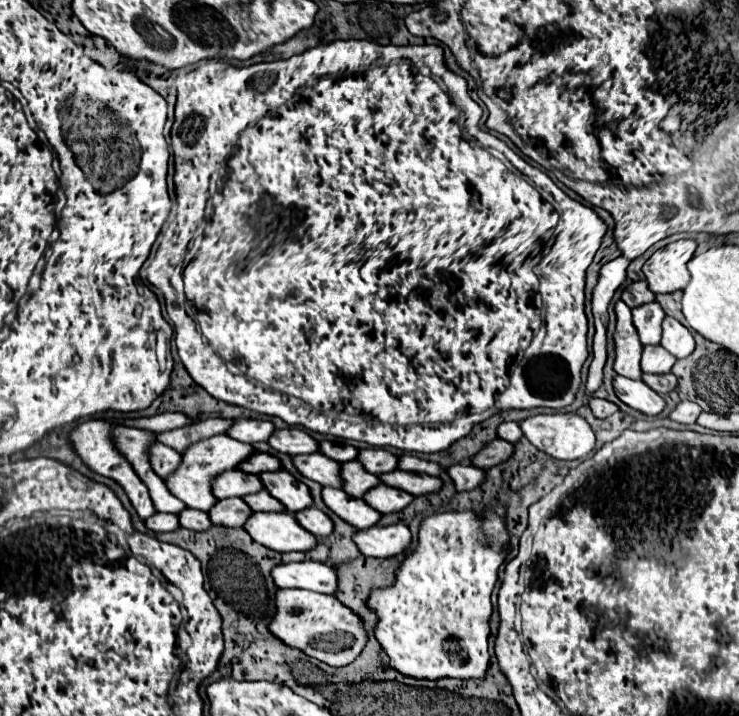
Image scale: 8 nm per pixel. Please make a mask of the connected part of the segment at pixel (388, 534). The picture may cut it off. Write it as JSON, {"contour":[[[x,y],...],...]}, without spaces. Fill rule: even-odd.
{"contour":[[[404,524],[372,526],[366,530],[356,530],[352,540],[362,556],[390,558],[406,550],[410,544],[410,530]]]}

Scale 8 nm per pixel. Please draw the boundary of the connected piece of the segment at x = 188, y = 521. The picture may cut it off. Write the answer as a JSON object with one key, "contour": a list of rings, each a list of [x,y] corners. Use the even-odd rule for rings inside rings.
{"contour":[[[184,508],[178,514],[178,522],[182,524],[182,528],[188,528],[188,530],[206,530],[206,528],[212,526],[210,518],[206,516],[206,512],[190,510],[190,508]]]}

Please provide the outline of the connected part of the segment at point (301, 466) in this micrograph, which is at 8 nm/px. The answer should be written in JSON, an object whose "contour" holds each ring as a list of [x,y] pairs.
{"contour":[[[314,452],[314,454],[302,454],[302,456],[292,456],[294,466],[304,478],[310,478],[322,486],[332,486],[332,488],[342,488],[342,478],[340,478],[340,464]]]}

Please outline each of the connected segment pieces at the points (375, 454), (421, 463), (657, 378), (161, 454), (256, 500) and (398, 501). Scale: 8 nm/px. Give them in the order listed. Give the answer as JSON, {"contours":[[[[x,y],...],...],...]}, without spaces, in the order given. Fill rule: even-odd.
{"contours":[[[[382,448],[360,450],[356,460],[364,466],[364,470],[368,470],[372,474],[384,474],[384,472],[396,470],[396,456],[390,454],[388,450],[382,450]]],[[[402,454],[398,456],[398,468],[400,470],[406,470],[406,472],[418,472],[418,474],[428,474],[428,476],[438,476],[442,472],[442,468],[434,462],[426,462],[422,458],[416,458],[416,456],[408,456],[408,454]]],[[[644,374],[642,380],[660,396],[672,392],[678,386],[678,380],[674,374]]],[[[154,442],[148,448],[148,460],[150,460],[152,470],[160,478],[166,478],[176,468],[176,464],[180,460],[180,454],[174,452],[174,448],[170,448],[170,446],[164,446],[160,442]]],[[[260,490],[256,494],[248,494],[248,496],[242,496],[242,500],[250,506],[250,510],[260,510],[260,512],[282,512],[282,504],[278,504],[278,500],[270,498],[268,492]]],[[[378,484],[374,488],[370,488],[362,500],[372,506],[374,510],[378,510],[380,514],[390,514],[390,512],[400,512],[404,506],[408,506],[412,502],[412,496],[408,492],[396,490],[396,488],[388,488],[386,484]]]]}

